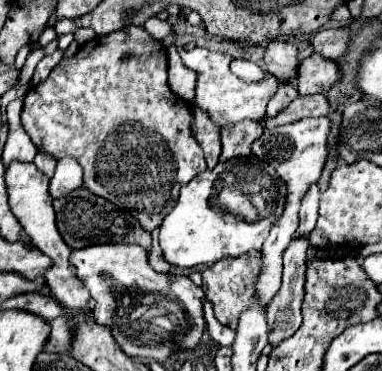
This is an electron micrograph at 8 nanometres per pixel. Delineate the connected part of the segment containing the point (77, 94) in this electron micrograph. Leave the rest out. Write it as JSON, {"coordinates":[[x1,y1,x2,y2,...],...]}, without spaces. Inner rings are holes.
{"coordinates":[[130,25,96,37,82,45,74,57,62,59,42,83,26,93,20,119,38,151,52,155,56,161,74,157,84,169,86,189,130,211,148,231,158,227,172,211,180,187,206,169,202,149,190,131,190,105,168,87,168,53,144,27],[124,53,132,57,122,61]]}

